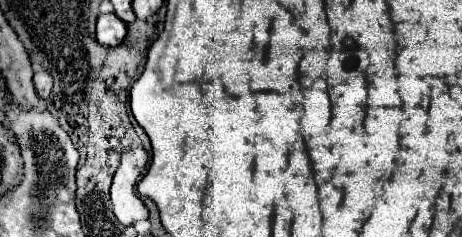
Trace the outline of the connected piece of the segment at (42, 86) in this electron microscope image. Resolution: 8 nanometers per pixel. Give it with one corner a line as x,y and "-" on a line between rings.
46,71
34,73
34,89
36,89
40,99
48,99
48,95
52,91
52,77
50,77
50,73
46,73

